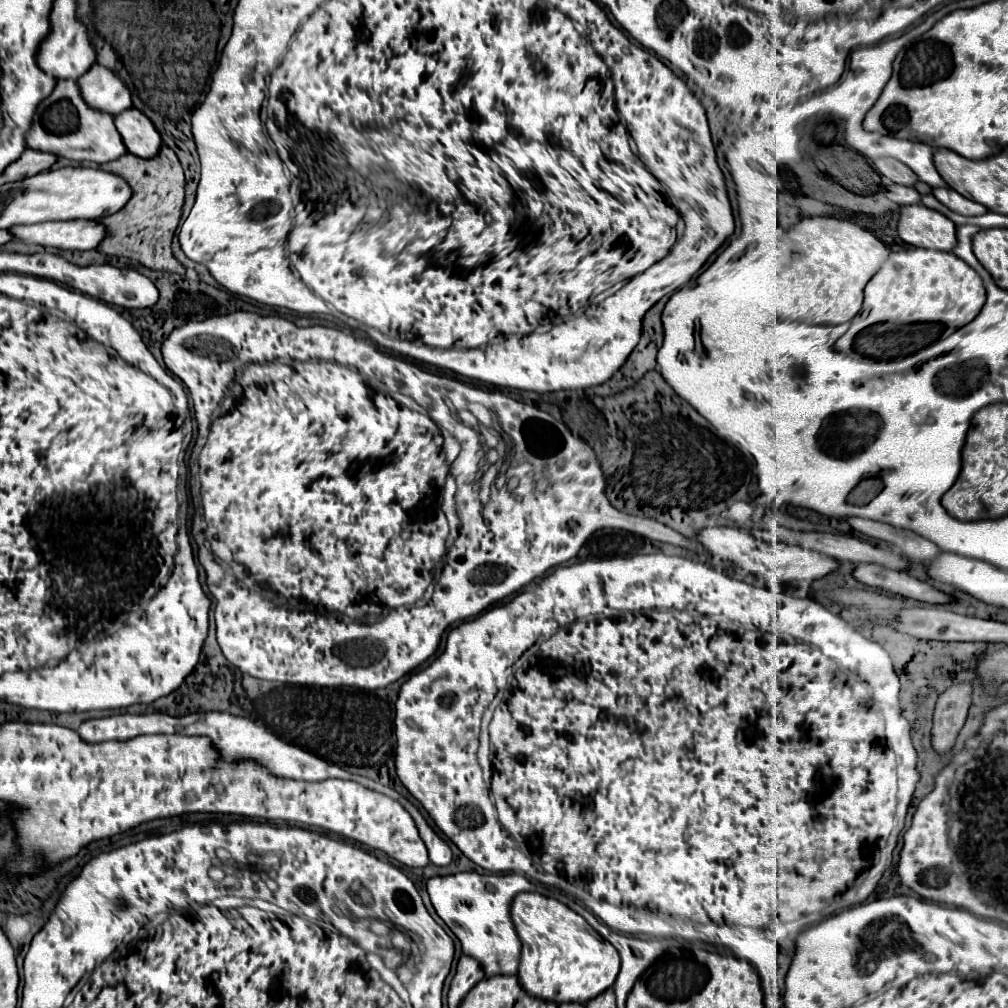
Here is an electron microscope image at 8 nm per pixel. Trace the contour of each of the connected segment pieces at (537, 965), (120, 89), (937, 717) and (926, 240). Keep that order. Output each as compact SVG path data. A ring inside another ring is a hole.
M526 891L514 897L510 915L522 942L517 976L530 995L552 1003L586 1003L614 985L620 971L616 949L600 939L576 911L552 897Z
M98 63L78 79L78 87L84 101L96 111L118 115L120 111L132 107L130 91L124 87L124 83L110 69Z
M952 685L946 689L934 711L934 727L932 727L932 747L936 753L944 755L954 747L954 741L964 727L968 707L970 707L972 685Z
M924 205L900 209L898 235L914 247L938 251L952 251L956 247L956 225L942 213Z

